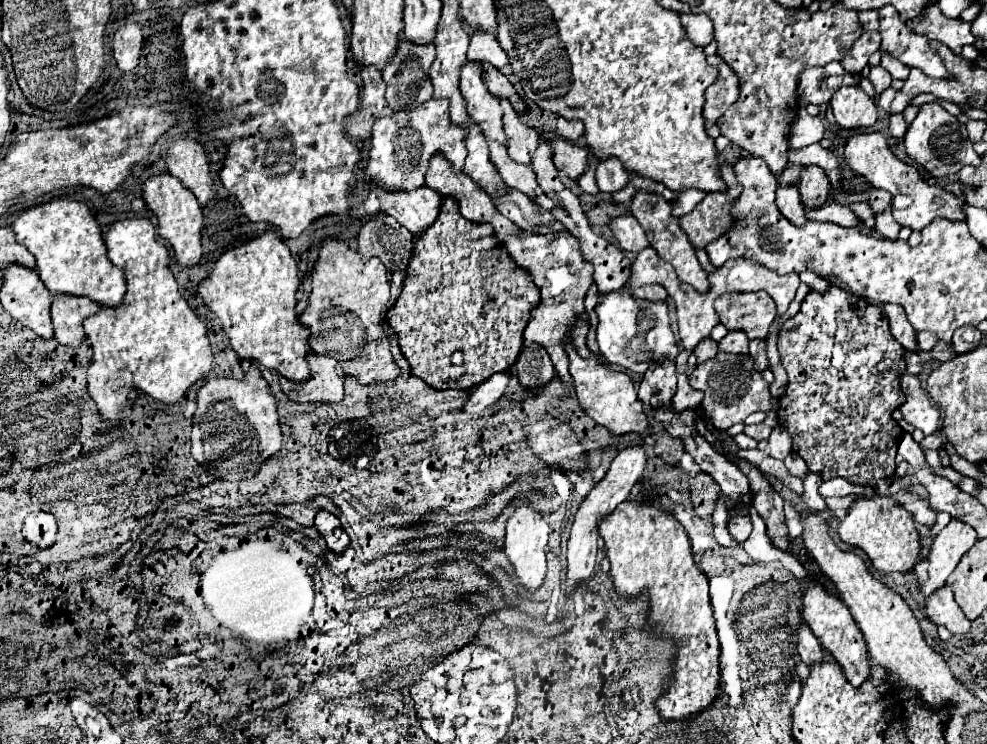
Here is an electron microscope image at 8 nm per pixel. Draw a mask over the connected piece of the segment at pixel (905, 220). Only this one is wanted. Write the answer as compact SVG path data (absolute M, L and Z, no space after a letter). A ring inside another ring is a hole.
M880 132L850 134L850 138L846 142L846 164L858 176L862 176L866 182L870 182L872 186L890 192L892 198L902 194L902 196L908 196L912 200L904 210L894 210L894 218L902 226L908 226L912 230L922 230L934 218L946 218L946 220L952 220L952 222L966 222L966 212L964 212L966 200L954 196L952 192L948 192L940 186L930 186L926 180L922 180L920 172L914 166L904 164L902 160L898 160L892 154L892 150L886 144L886 138Z

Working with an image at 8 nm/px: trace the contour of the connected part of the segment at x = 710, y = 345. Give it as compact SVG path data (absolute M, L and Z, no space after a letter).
M706 338L706 342L700 342L700 346L694 350L694 354L696 354L696 364L700 364L700 362L706 362L708 358L716 358L716 354L718 354L718 348L716 348L716 342L714 340L710 340L710 338Z

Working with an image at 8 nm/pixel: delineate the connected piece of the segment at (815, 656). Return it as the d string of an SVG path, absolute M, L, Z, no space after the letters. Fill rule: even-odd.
M804 624L800 626L800 632L798 632L798 654L806 666L814 666L814 664L824 662L822 646L818 644L814 634Z

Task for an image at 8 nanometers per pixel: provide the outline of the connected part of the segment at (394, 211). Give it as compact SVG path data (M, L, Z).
M422 188L410 194L378 194L380 212L394 216L414 236L420 236L440 214L442 196L436 190Z

